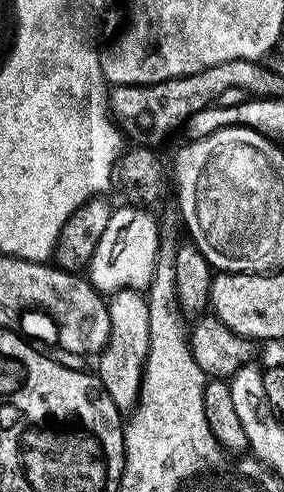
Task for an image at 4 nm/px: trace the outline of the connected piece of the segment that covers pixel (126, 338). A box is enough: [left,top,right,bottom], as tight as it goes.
[95,290,150,409]

